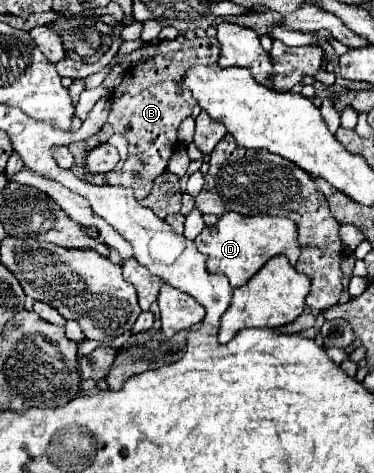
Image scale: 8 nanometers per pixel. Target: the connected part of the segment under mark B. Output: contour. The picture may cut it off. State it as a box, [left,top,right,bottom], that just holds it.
[70,38,220,200]

